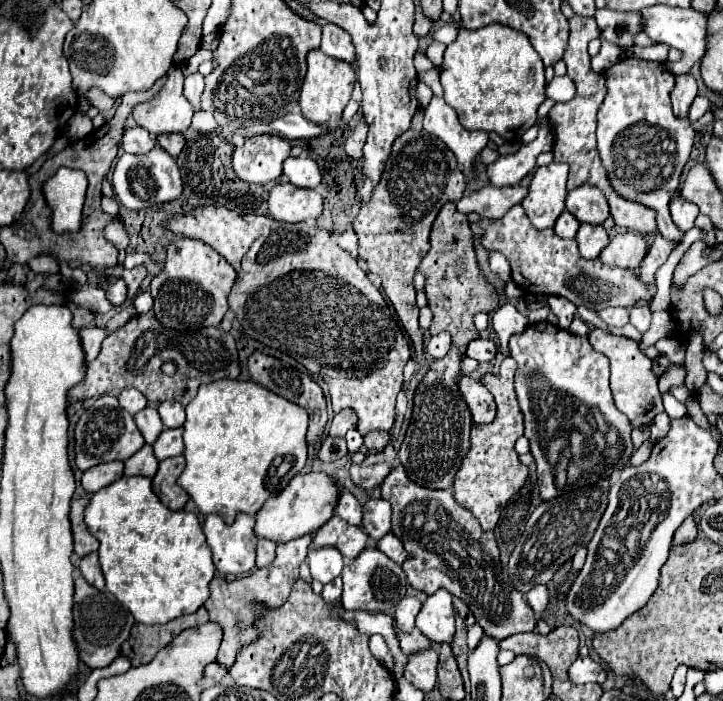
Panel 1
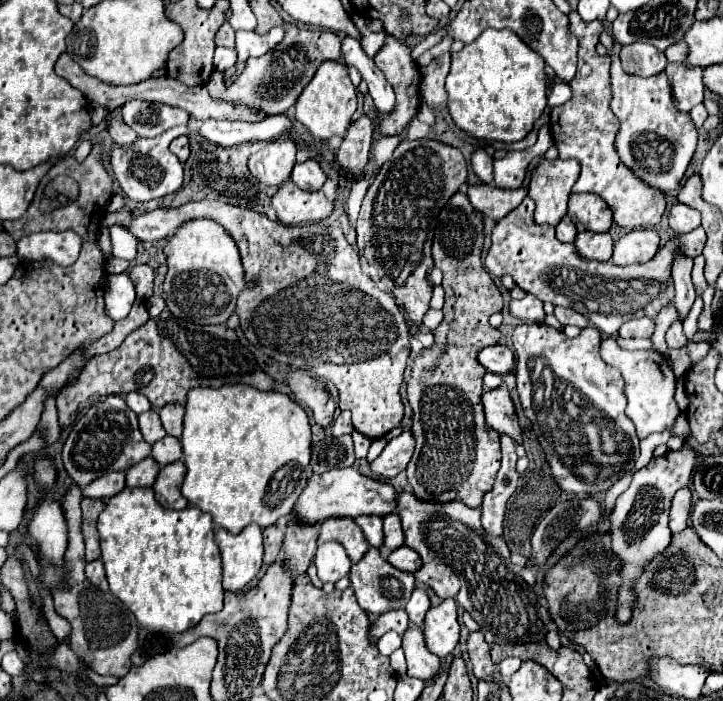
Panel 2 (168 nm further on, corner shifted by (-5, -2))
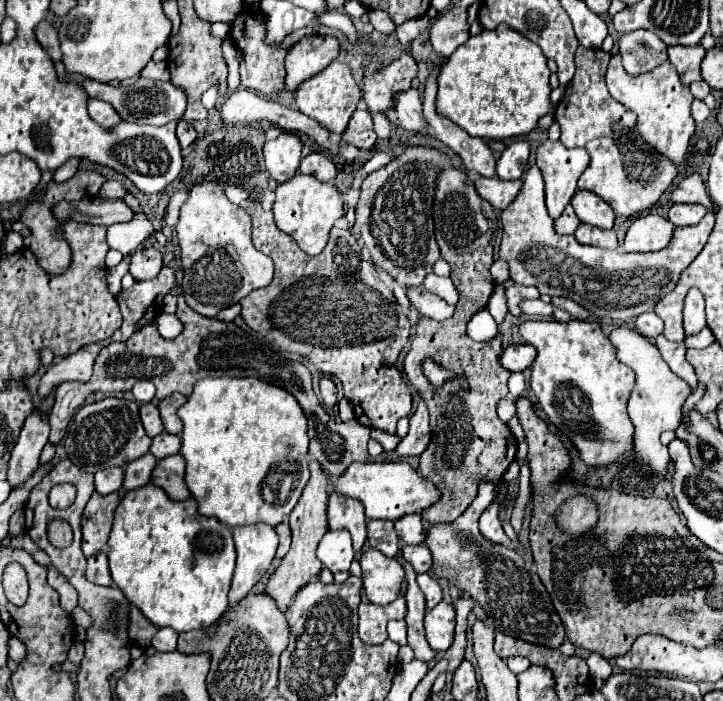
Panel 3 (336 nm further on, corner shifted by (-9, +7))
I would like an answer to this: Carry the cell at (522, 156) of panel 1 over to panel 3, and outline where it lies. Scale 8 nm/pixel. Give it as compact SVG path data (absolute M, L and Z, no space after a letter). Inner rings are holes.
M516 140L512 142L500 156L500 160L496 162L496 174L502 180L516 180L522 178L524 170L526 170L526 162L528 162L528 154L530 154L530 144L526 140Z

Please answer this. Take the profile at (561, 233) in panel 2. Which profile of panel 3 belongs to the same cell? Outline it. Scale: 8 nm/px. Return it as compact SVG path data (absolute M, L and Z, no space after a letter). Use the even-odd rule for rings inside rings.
M568 204L566 210L562 212L562 216L556 220L556 232L558 234L574 234L574 230L578 228L578 224L580 224L580 220L574 214L574 208Z

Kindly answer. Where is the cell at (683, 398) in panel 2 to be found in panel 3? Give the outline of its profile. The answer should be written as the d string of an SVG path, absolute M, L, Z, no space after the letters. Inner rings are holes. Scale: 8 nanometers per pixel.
M660 334L660 336L656 338L656 348L660 350L660 354L662 354L662 358L666 360L666 364L670 366L670 370L676 372L682 380L686 380L686 382L690 384L692 392L696 392L696 388L698 388L698 378L696 378L696 374L694 374L692 364L684 358L684 352L686 352L684 342L670 342L670 340L666 340L666 338Z

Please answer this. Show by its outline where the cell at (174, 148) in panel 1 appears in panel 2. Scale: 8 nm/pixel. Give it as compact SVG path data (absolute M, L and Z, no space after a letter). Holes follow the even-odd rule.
M178 137L178 139L174 139L174 141L170 143L170 151L184 163L184 161L188 159L188 153L190 153L190 149L188 149L188 137Z

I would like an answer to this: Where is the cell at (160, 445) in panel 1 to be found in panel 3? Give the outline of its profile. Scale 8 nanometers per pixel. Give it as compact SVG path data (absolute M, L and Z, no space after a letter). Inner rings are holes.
M162 432L162 434L158 434L156 438L152 438L150 452L152 452L158 460L160 460L160 458L166 458L166 456L170 456L170 454L176 454L176 452L180 452L180 438L174 436L174 434Z

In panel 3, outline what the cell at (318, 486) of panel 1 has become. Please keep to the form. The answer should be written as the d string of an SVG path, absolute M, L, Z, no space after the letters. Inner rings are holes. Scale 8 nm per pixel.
M352 462L352 466L334 480L332 492L360 500L368 518L390 520L420 512L440 498L440 492L432 486L432 482L424 480L408 462Z

